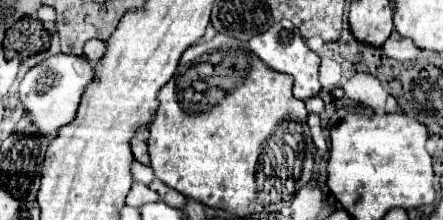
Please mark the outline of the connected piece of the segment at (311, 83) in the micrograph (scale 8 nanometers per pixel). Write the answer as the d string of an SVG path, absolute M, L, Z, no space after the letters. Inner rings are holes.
M288 20L276 22L270 30L266 30L264 34L258 34L254 38L250 38L248 42L250 50L272 70L278 72L286 72L294 76L294 96L300 100L312 98L320 92L320 80L318 80L318 68L320 68L320 58L316 52L312 52L308 48L308 44L304 42L304 38L300 36L300 30L296 30L296 26Z

